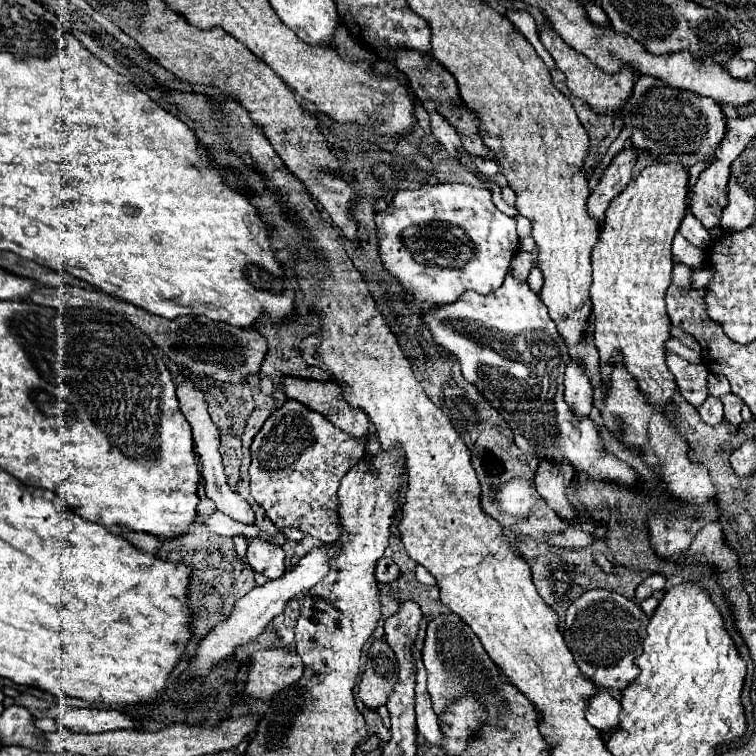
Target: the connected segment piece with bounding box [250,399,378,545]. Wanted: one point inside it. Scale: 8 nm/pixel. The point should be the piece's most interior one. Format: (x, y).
(298, 457)

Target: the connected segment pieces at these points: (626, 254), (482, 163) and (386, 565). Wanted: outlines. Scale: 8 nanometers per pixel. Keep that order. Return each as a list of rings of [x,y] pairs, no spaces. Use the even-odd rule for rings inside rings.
[[[658,163],[658,165],[644,167],[640,171],[640,175],[636,179],[632,179],[628,183],[628,187],[610,201],[604,225],[600,227],[598,243],[592,249],[592,287],[590,287],[590,299],[592,299],[592,311],[594,311],[594,343],[596,343],[596,349],[600,353],[600,377],[602,377],[602,385],[604,385],[604,389],[610,387],[610,375],[612,375],[612,369],[614,369],[612,363],[610,363],[610,359],[614,357],[614,353],[620,353],[622,355],[622,365],[636,379],[640,393],[644,393],[648,397],[648,403],[654,405],[654,407],[666,407],[670,403],[672,395],[678,391],[678,385],[674,383],[674,377],[672,377],[670,369],[666,367],[666,341],[672,337],[670,335],[672,323],[670,323],[670,317],[666,313],[666,301],[664,301],[664,297],[666,297],[666,291],[668,291],[670,279],[672,279],[672,239],[674,239],[674,235],[676,235],[676,231],[678,231],[678,227],[682,223],[684,211],[688,207],[688,189],[686,189],[686,185],[688,185],[688,173],[678,163]]]
[[[474,159],[474,161],[476,161],[478,171],[480,171],[482,175],[486,175],[488,179],[492,179],[492,177],[496,177],[496,175],[500,173],[498,163],[494,163],[494,161],[486,161],[486,159]]]
[[[380,557],[376,563],[376,581],[378,583],[390,583],[398,577],[398,565],[390,557]]]

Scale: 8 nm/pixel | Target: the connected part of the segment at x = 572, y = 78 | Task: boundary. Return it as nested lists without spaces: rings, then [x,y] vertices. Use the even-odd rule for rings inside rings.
[[[546,21],[544,27],[540,29],[540,41],[548,49],[548,53],[552,55],[552,59],[556,61],[556,67],[566,75],[568,89],[574,95],[578,95],[580,99],[584,99],[594,111],[598,111],[598,113],[614,113],[614,111],[618,111],[626,103],[626,99],[632,93],[632,85],[636,81],[636,75],[634,75],[632,69],[620,67],[620,71],[616,71],[616,73],[604,73],[586,55],[578,53],[574,47],[570,47],[568,43],[564,43],[564,39],[552,29],[550,21]]]

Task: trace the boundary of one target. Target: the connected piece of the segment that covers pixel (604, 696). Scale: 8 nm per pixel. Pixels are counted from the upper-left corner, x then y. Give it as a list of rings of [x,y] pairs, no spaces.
[[[598,691],[586,709],[586,719],[590,725],[604,733],[614,733],[620,731],[620,713],[622,705],[618,699],[614,699],[606,691]]]

